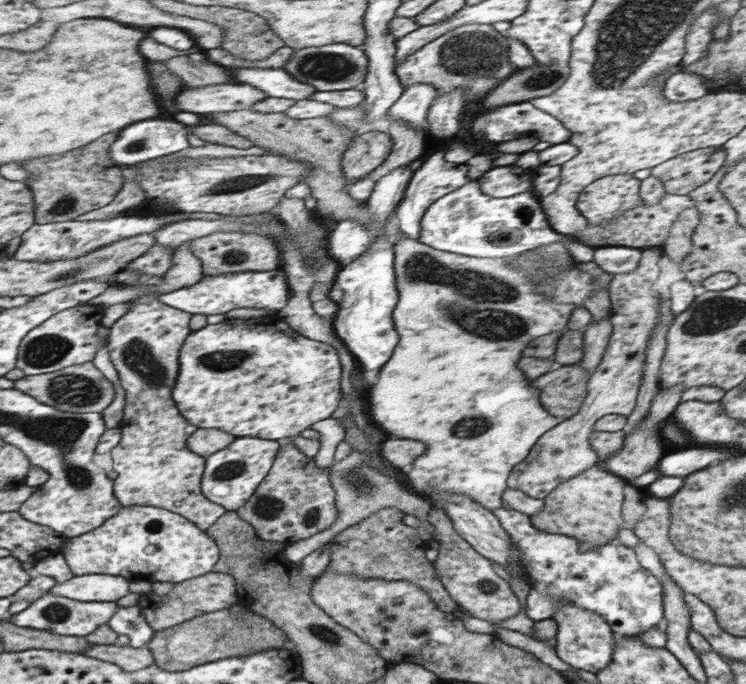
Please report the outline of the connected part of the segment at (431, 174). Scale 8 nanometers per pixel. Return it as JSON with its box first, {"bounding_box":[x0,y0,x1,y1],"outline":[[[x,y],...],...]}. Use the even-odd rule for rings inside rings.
{"bounding_box":[395,150,472,239],"outline":[[[442,150],[425,155],[422,165],[413,172],[403,199],[395,209],[397,220],[399,221],[399,229],[412,239],[420,237],[420,231],[423,230],[423,216],[426,214],[428,207],[432,206],[432,203],[472,181],[472,178],[468,178],[466,173],[466,164],[455,165],[452,162],[447,162],[444,158]]]}

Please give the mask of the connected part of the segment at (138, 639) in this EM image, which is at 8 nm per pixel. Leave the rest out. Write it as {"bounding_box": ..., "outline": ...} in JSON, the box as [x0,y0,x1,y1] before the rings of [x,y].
{"bounding_box":[108,605,155,648],"outline":[[[139,605],[118,608],[118,612],[112,615],[108,626],[118,635],[128,635],[129,646],[132,648],[145,646],[152,640],[155,632],[148,624],[143,609]]]}

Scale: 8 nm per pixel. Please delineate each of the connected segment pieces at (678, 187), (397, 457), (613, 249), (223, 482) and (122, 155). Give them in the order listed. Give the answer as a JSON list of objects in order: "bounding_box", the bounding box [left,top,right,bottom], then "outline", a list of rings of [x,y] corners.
[{"bounding_box":[651,147,726,195],"outline":[[[721,147],[692,150],[651,168],[670,194],[688,195],[707,183],[725,164],[726,151]]]},{"bounding_box":[381,439,426,470],"outline":[[[388,439],[381,446],[381,458],[404,470],[410,468],[412,461],[426,452],[424,442],[412,439]]]},{"bounding_box":[593,245,642,274],"outline":[[[612,245],[595,248],[593,261],[608,274],[628,274],[639,268],[642,256],[639,248]]]},{"bounding_box":[202,436,279,511],"outline":[[[251,436],[236,437],[226,448],[206,457],[207,464],[204,467],[202,482],[204,496],[216,504],[223,505],[228,511],[243,507],[272,468],[279,448],[277,440]]]},{"bounding_box":[109,117,190,167],"outline":[[[156,117],[133,122],[119,131],[118,137],[110,146],[109,155],[119,166],[126,167],[176,153],[188,146],[190,143],[185,125],[176,119],[168,120],[168,118]]]}]

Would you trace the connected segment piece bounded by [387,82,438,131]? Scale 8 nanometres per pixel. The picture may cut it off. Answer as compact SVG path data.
M425 82L407 87L401 97L388 109L387 118L404 122L406 126L416 130L426 131L428 110L437 96L437 91Z

